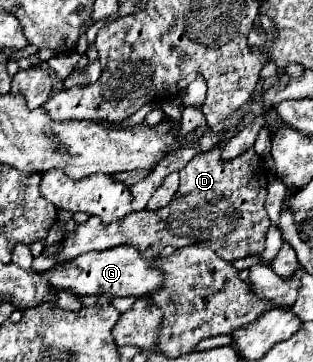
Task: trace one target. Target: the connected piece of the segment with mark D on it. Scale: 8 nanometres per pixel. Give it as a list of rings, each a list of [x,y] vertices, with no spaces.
[[[248,148],[232,160],[222,160],[220,150],[200,152],[180,170],[180,188],[174,198],[160,210],[140,210],[122,218],[122,222],[104,224],[98,216],[92,216],[86,224],[78,224],[74,232],[64,238],[64,250],[56,258],[38,256],[32,262],[34,272],[48,270],[62,258],[76,258],[90,250],[108,250],[114,246],[138,246],[146,258],[160,254],[164,246],[182,248],[186,244],[208,246],[222,260],[238,260],[264,252],[266,230],[270,218],[266,214],[266,186],[268,174],[262,156],[254,148]]]

